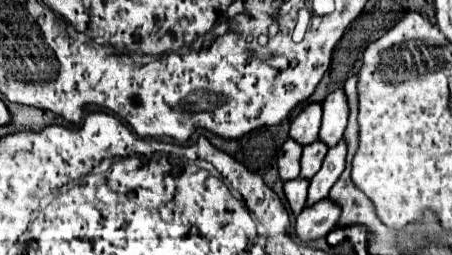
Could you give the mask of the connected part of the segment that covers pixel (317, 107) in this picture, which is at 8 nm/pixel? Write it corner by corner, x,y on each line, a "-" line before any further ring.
318,101
306,103
302,113
290,125
290,137
294,137
302,145
312,143
314,139
318,139
320,119
322,119
322,103

